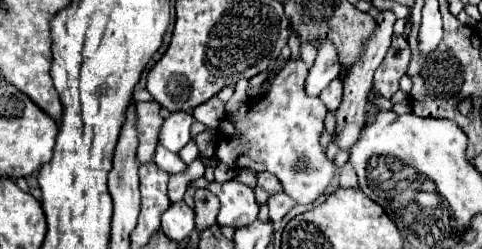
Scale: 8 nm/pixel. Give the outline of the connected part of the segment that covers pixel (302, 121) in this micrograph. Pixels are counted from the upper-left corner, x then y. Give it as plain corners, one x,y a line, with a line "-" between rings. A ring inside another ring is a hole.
302,60
288,62
278,76
270,92
262,98
256,98
242,104
236,114
230,114
220,124
216,160
234,168
246,168
252,172
268,170
284,186
284,192
292,196
298,204
312,204
322,196
336,176
336,164
328,160
320,136
324,132
324,116
328,110
318,98
308,98
304,92
304,80
308,68
-
230,140
230,150
228,150

